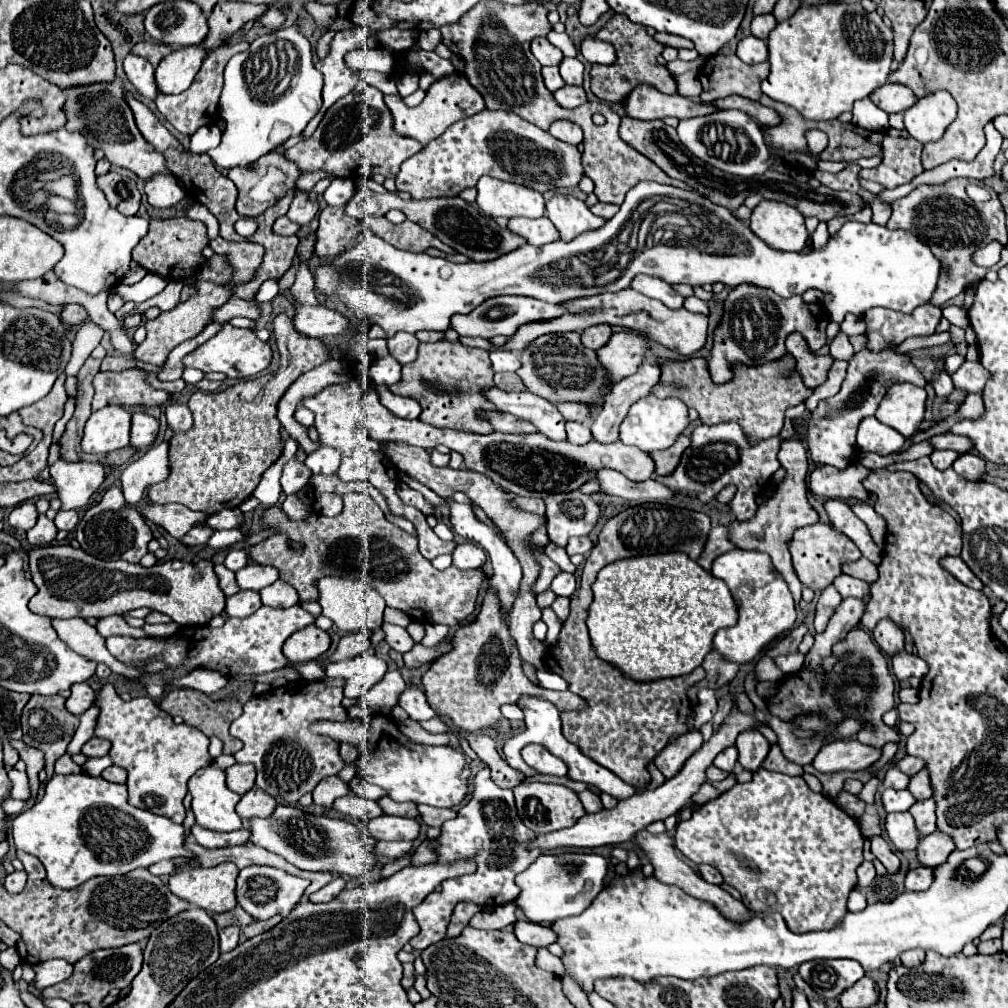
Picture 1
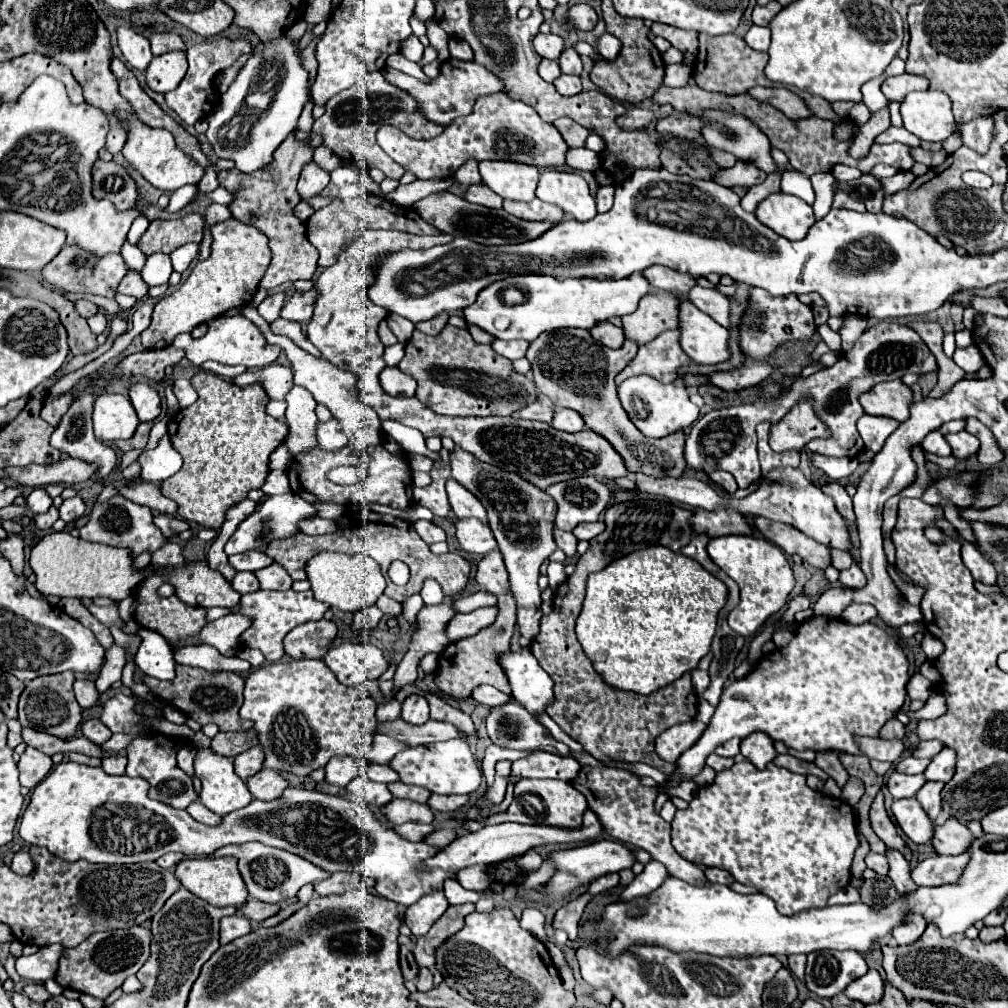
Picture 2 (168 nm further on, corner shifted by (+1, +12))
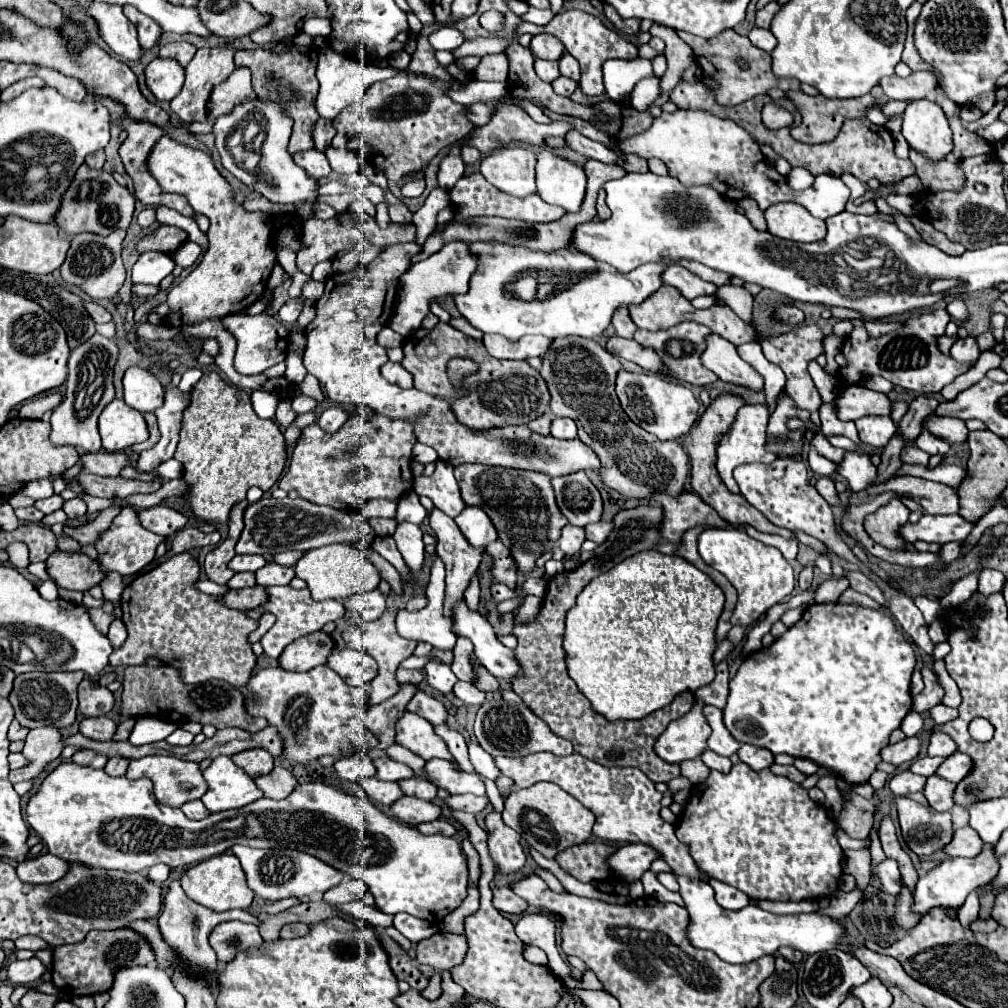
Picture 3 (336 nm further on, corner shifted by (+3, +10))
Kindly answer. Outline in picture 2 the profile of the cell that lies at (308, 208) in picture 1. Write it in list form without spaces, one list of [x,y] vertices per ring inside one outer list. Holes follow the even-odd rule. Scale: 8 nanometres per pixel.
[[[309,162],[303,166],[301,176],[299,176],[299,184],[297,184],[297,192],[301,194],[303,200],[321,194],[321,190],[329,184],[329,172],[319,168],[315,162]]]

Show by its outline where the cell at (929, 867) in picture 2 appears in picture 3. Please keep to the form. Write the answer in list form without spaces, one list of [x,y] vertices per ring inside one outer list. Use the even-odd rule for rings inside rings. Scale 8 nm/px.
[[[985,844],[981,854],[975,858],[943,860],[939,866],[935,866],[925,876],[921,876],[917,880],[917,886],[915,886],[915,912],[927,914],[933,906],[959,908],[965,902],[969,892],[979,888],[979,884],[987,884],[987,880],[993,880],[995,872],[997,872],[997,864],[995,864],[995,856],[993,856],[991,848],[993,848],[991,844]]]

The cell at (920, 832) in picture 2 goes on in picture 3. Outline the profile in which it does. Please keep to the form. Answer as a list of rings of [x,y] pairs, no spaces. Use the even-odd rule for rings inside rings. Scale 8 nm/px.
[[[897,798],[897,812],[899,812],[899,824],[901,824],[901,832],[903,838],[907,842],[907,846],[919,856],[931,856],[935,850],[941,850],[953,836],[953,824],[951,824],[951,814],[949,812],[929,812],[925,810],[919,802],[911,800],[911,798]]]

